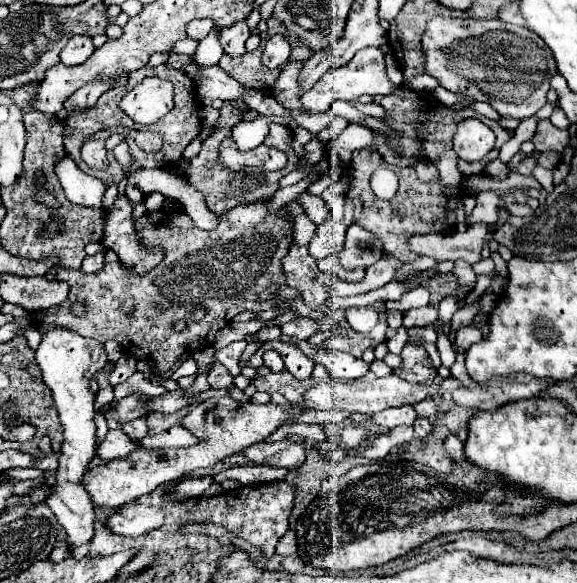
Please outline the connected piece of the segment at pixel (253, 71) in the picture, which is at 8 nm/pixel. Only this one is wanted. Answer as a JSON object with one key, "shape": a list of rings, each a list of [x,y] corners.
{"shape":[[[260,44],[255,52],[247,52],[239,58],[229,58],[227,54],[219,61],[219,66],[237,82],[241,82],[247,88],[273,88],[273,82],[277,80],[281,68],[277,72],[267,72],[267,68],[261,64],[261,55],[264,44]]]}

